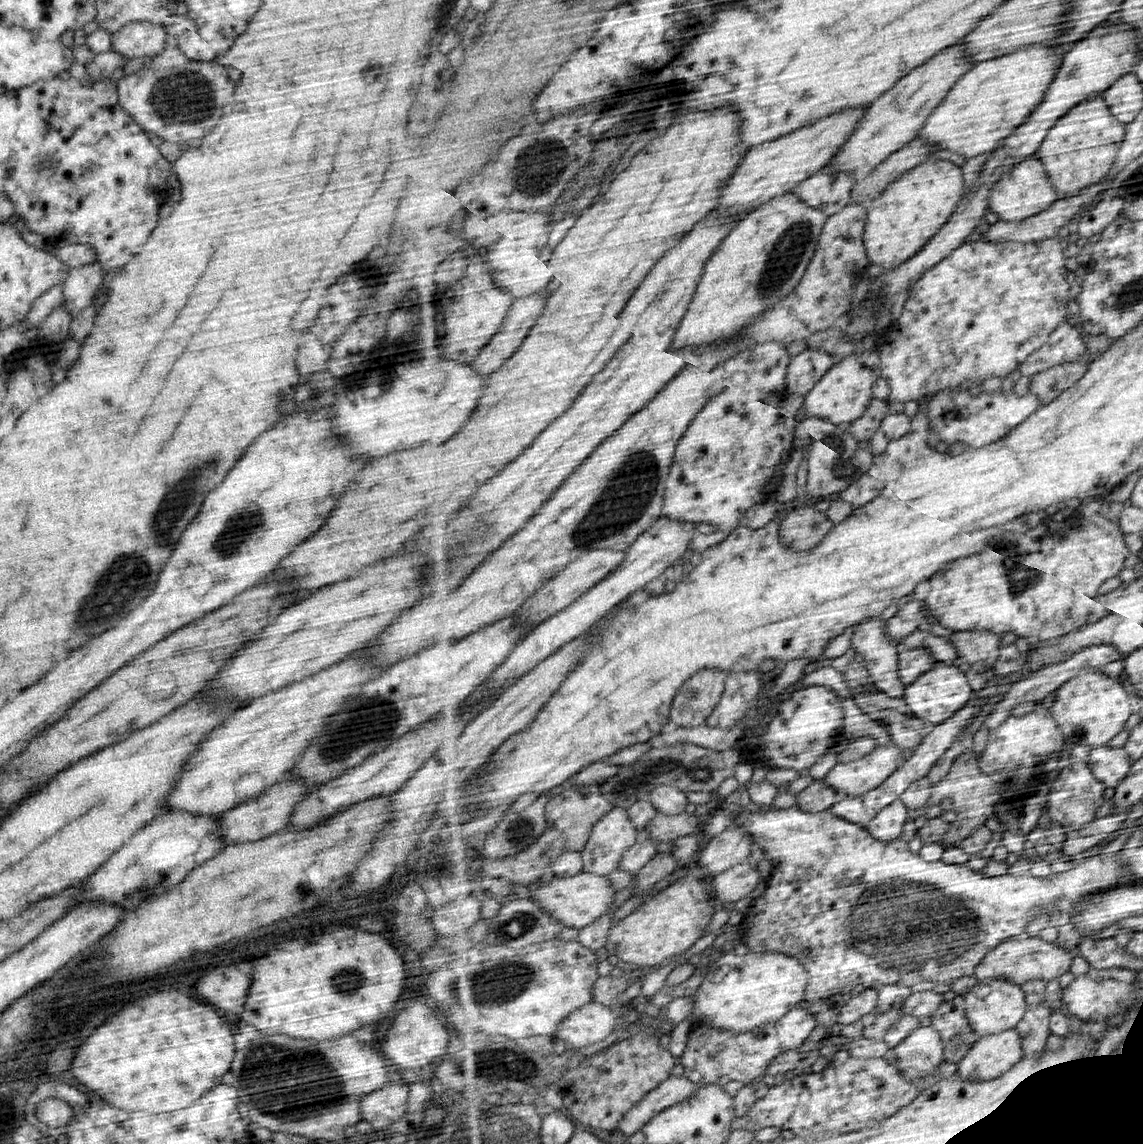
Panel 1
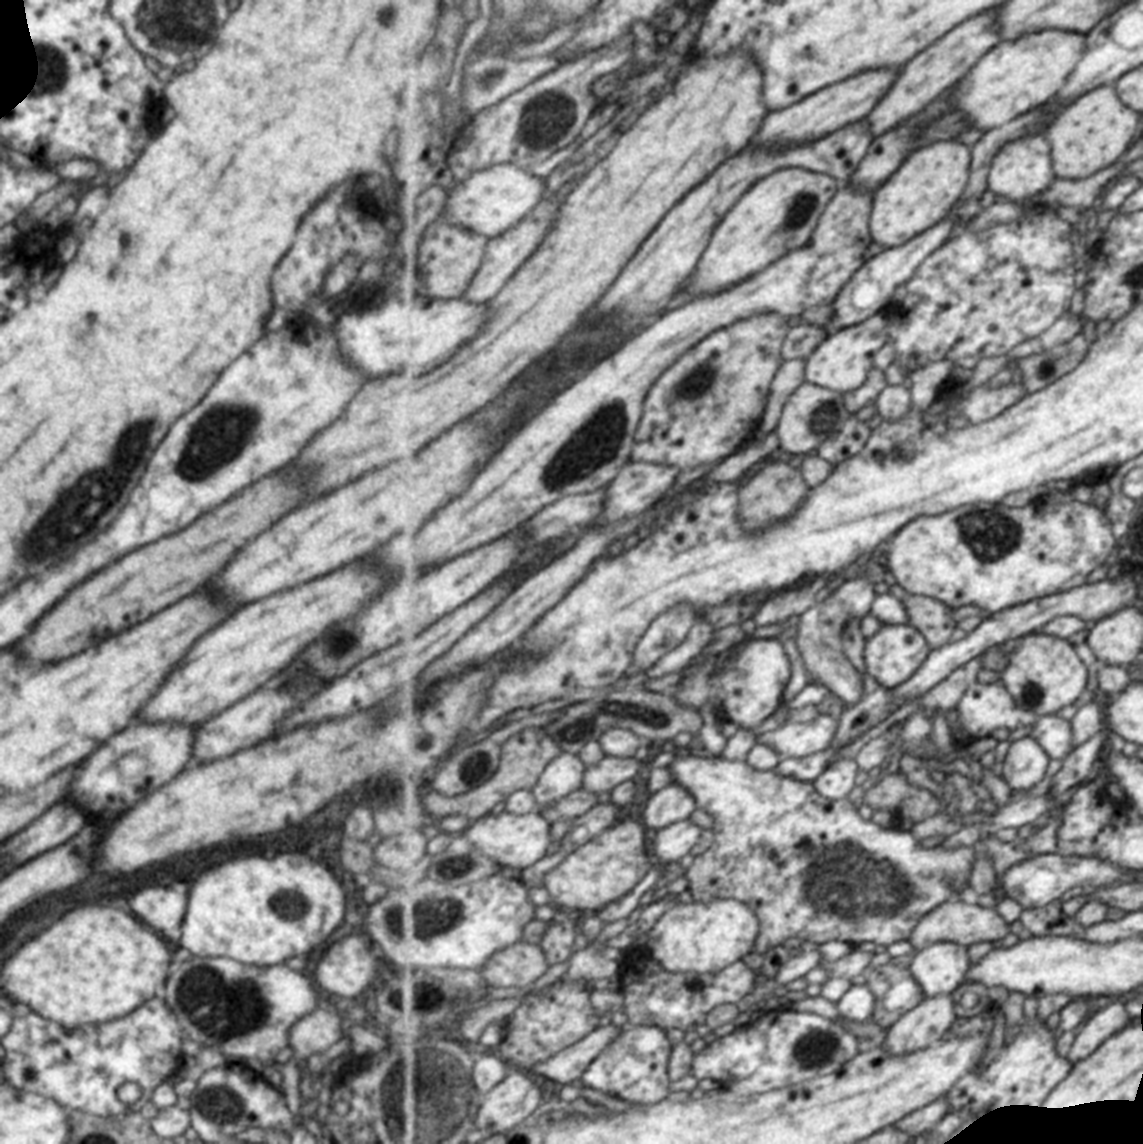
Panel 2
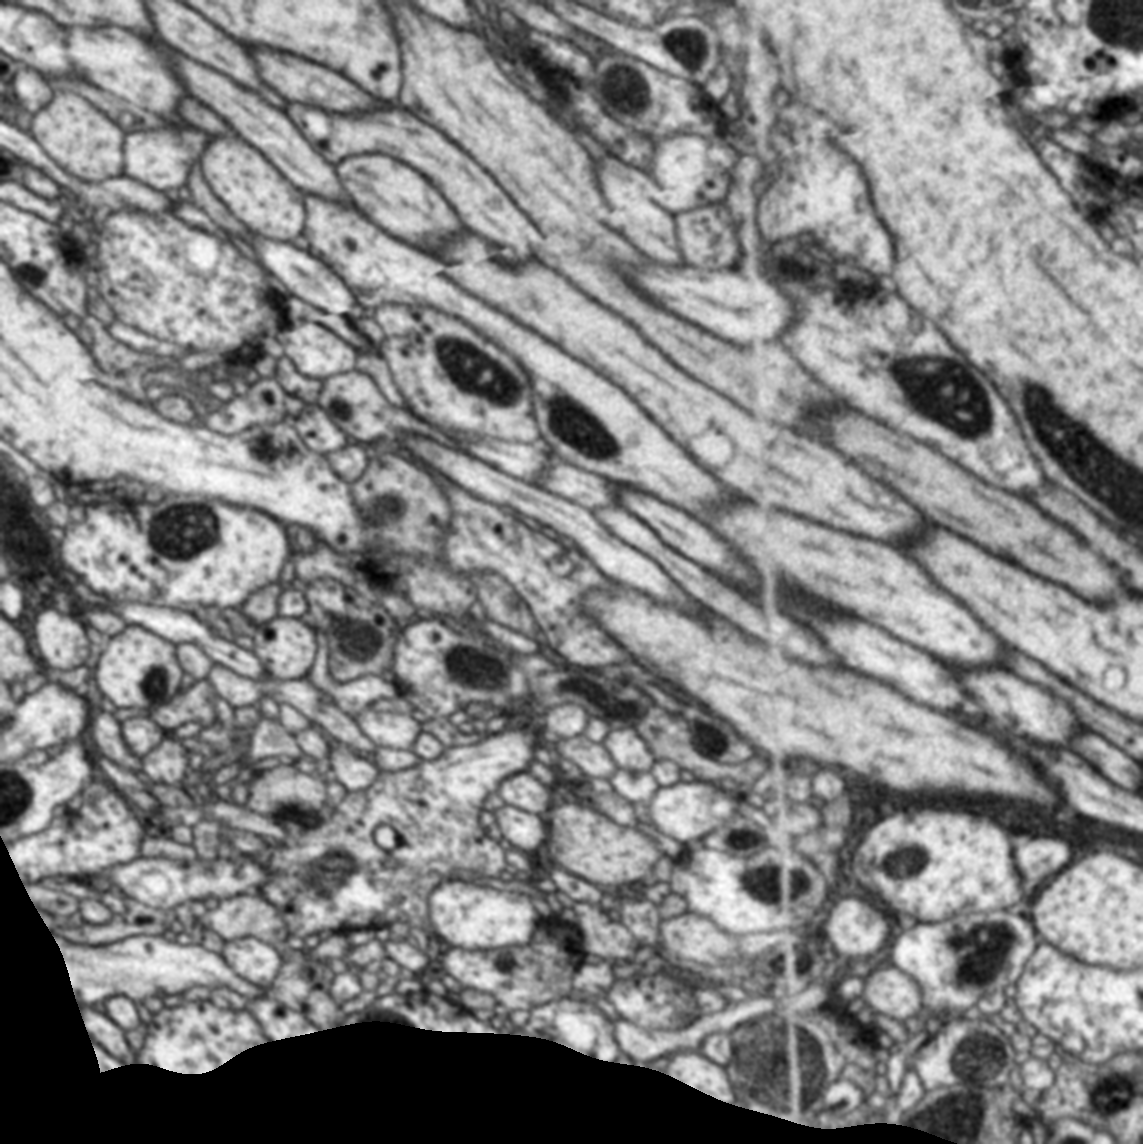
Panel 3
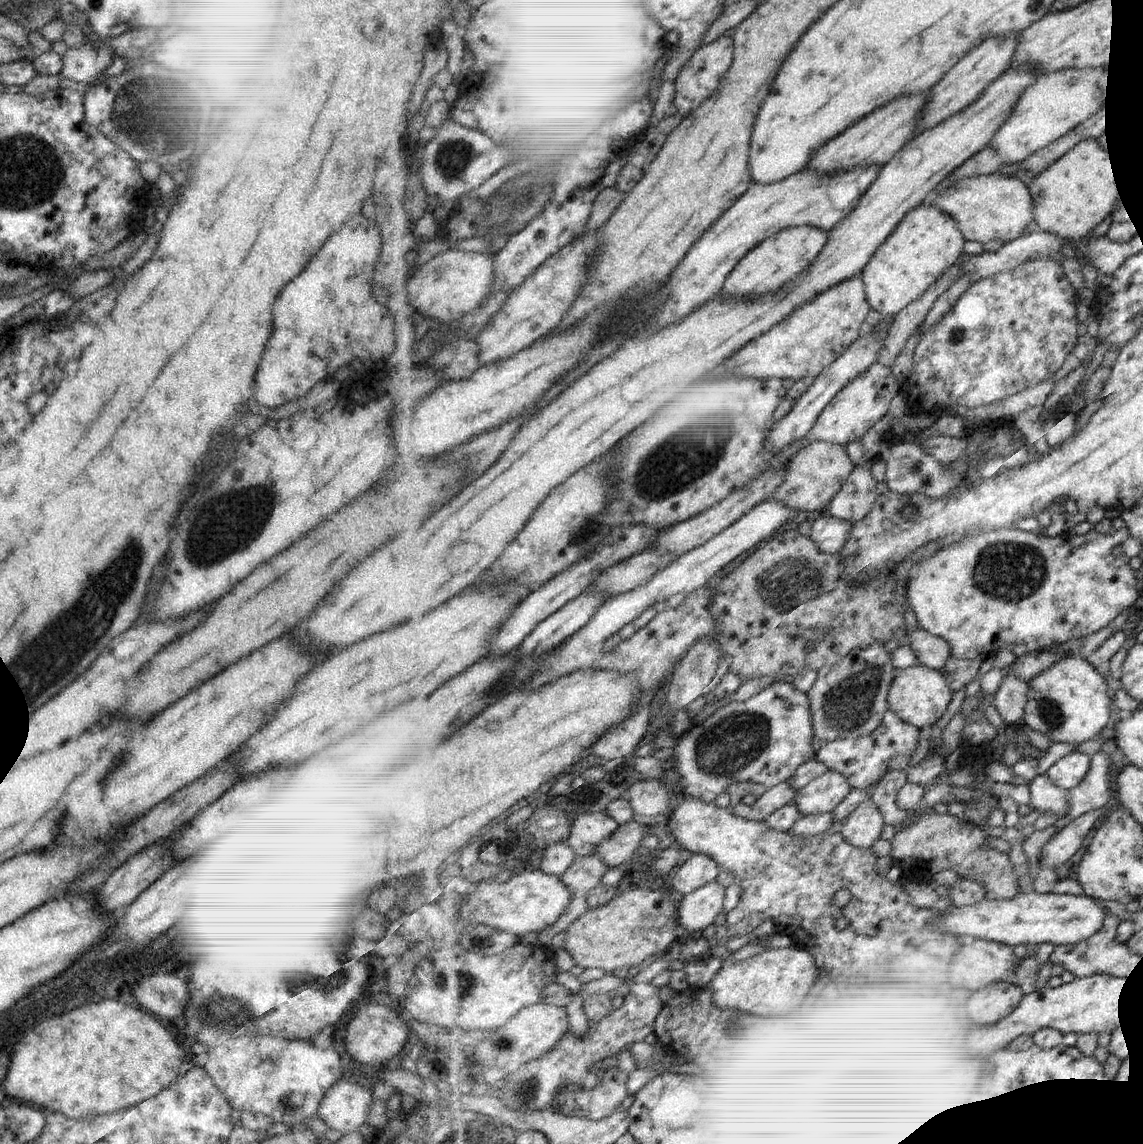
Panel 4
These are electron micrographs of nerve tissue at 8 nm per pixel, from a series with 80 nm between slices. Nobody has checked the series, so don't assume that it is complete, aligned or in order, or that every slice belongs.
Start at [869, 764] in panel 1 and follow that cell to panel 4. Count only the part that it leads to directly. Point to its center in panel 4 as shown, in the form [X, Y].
[822, 797]

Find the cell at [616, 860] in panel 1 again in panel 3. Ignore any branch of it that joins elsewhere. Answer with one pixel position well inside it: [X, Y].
[628, 751]

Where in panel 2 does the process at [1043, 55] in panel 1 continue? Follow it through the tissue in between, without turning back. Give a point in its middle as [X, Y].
[1018, 76]

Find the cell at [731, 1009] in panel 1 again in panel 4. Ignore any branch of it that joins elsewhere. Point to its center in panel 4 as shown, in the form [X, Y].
[773, 985]

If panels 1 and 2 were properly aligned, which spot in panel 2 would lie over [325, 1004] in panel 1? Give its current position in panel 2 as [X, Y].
[268, 929]

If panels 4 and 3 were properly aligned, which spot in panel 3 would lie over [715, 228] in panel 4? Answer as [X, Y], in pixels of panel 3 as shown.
[444, 143]

